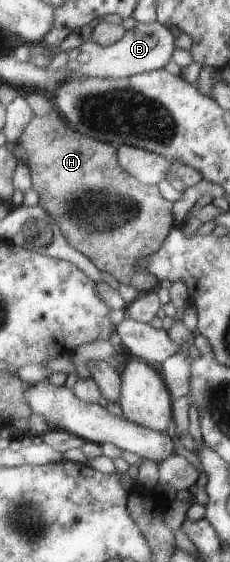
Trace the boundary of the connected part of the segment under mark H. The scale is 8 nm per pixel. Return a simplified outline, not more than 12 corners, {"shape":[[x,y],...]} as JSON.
{"shape":[[55,109],[17,143],[66,242],[141,293],[173,226],[158,187]]}

